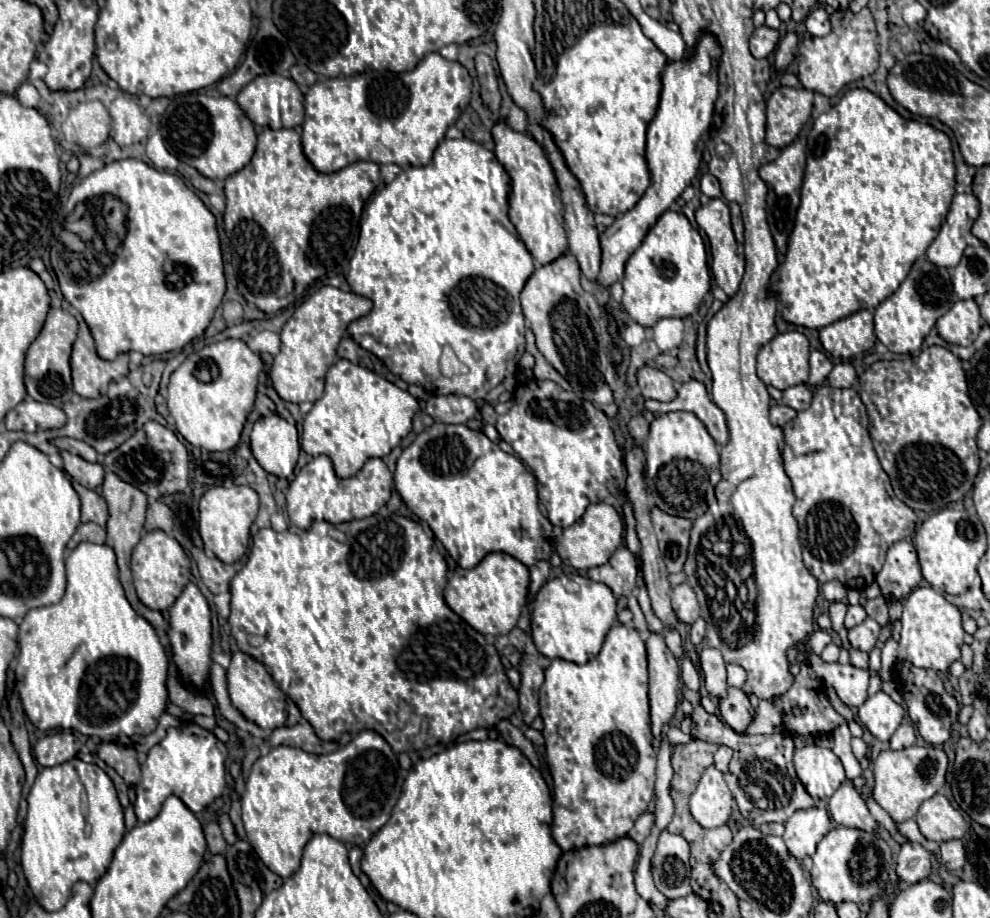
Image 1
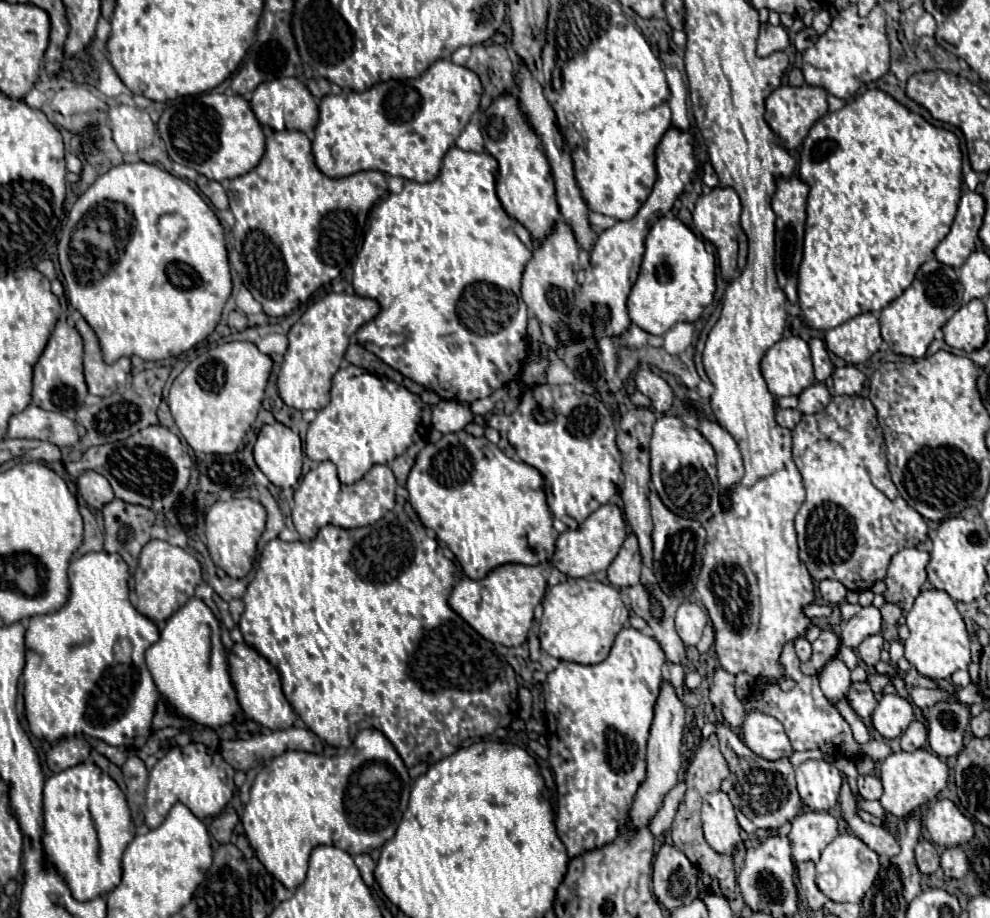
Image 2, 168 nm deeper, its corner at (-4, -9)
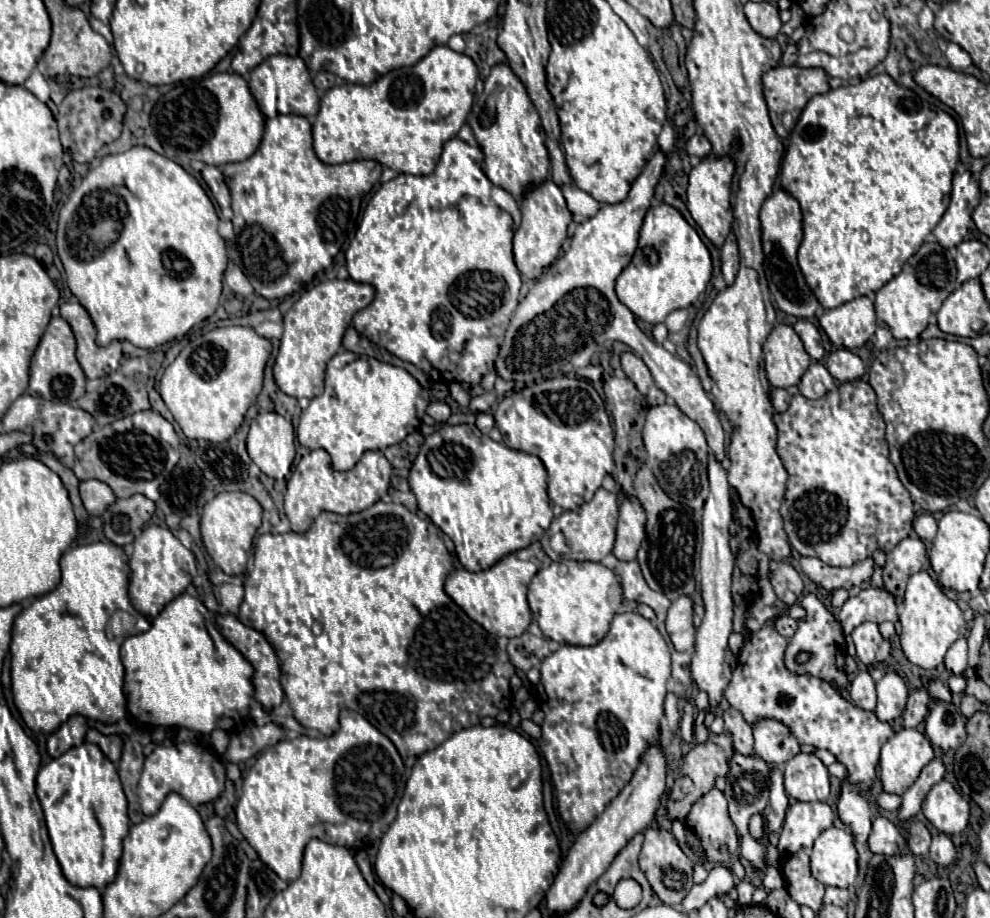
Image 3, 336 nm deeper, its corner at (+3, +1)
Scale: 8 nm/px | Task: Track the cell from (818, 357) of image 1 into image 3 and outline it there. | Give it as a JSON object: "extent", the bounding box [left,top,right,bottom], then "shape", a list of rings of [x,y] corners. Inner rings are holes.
{"extent":[793,321,825,361],"shape":[[[797,321],[793,325],[793,329],[801,337],[801,341],[803,341],[805,351],[809,353],[809,357],[815,359],[815,361],[821,361],[823,355],[825,355],[825,349],[821,345],[821,335],[819,335],[817,327],[813,323],[809,323],[809,321]]]}

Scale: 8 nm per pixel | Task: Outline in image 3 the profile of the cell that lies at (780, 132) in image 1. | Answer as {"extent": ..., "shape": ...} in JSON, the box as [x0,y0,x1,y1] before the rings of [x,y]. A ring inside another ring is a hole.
{"extent":[763,65,829,139],"shape":[[[777,65],[763,75],[763,95],[765,95],[767,107],[769,107],[769,117],[771,117],[775,133],[781,139],[787,139],[791,135],[791,127],[797,123],[797,119],[799,119],[803,107],[807,105],[807,101],[813,95],[823,95],[823,93],[829,91],[827,81],[829,81],[829,77],[823,69],[803,69],[803,67],[797,67],[797,65],[793,65],[793,67]],[[787,115],[791,117],[791,125],[785,125]]]}

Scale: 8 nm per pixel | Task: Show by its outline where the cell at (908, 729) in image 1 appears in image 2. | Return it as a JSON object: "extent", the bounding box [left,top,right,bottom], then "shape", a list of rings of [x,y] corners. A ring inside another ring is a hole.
{"extent":[900,719,926,751],"shape":[[[914,719],[908,729],[904,731],[902,739],[900,739],[900,747],[902,751],[916,751],[920,747],[924,747],[926,743],[926,725],[918,719]]]}

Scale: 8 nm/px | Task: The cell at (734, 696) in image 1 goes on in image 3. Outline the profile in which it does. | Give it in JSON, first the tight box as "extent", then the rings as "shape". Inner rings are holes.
{"extent":[753,719,799,765],"shape":[[[761,719],[753,725],[755,753],[771,765],[783,765],[799,753],[799,743],[793,733],[775,719]]]}

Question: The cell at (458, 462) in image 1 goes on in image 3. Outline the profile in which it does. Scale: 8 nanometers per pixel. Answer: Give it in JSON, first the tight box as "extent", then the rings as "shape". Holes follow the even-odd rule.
{"extent":[409,423,553,571],"shape":[[[445,423],[427,435],[409,471],[409,487],[417,497],[419,511],[453,539],[455,553],[467,571],[489,569],[501,557],[539,541],[553,519],[547,497],[547,473],[541,459],[493,441],[475,425]]]}

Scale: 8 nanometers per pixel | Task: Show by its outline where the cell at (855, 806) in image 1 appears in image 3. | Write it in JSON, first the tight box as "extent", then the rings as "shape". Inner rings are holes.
{"extent":[867,817,903,855],"shape":[[[875,817],[873,825],[871,825],[871,833],[867,839],[867,845],[873,853],[881,853],[881,855],[897,855],[903,851],[903,837],[901,831],[895,823],[891,823],[885,817]]]}

